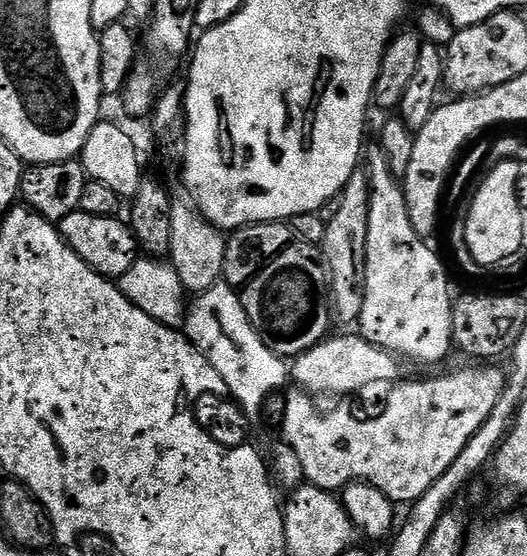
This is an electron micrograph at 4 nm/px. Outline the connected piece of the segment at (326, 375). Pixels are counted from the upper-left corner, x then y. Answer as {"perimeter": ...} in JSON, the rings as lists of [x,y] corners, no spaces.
{"perimeter":[[[359,333],[344,334],[341,338],[329,336],[301,354],[290,366],[290,378],[297,382],[301,391],[309,395],[316,394],[356,394],[367,386],[376,386],[379,382],[392,384],[401,377],[397,355],[390,354],[380,347],[370,344]]]}

